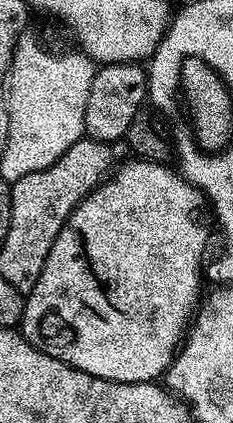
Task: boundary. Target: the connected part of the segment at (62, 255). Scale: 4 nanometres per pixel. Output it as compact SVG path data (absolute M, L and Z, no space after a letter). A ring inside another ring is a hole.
M135 158L129 159L129 161L129 164L122 165L120 169L117 167L107 179L101 182L97 188L93 188L92 191L81 200L79 206L73 210L70 214L70 218L62 226L58 238L54 238L54 246L50 246L50 254L46 254L46 262L42 266L42 274L38 274L38 282L34 286L34 290L27 293L24 301L24 316L20 319L19 327L22 329L22 335L25 336L35 348L40 348L46 354L50 354L54 358L66 362L72 368L82 370L86 374L94 374L94 378L106 378L110 382L122 382L123 384L151 384L159 381L161 377L167 373L169 366L172 365L172 360L178 355L178 349L181 347L182 341L185 339L186 333L193 323L194 313L201 303L202 291L200 292L200 267L204 264L204 251L208 248L208 239L212 236L212 228L214 232L214 220L210 215L210 201L208 197L205 196L199 188L195 188L189 180L184 179L183 175L181 175L177 169L175 172L175 167L166 164L155 164L149 160L137 160Z

